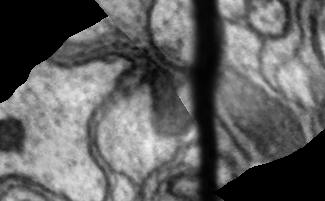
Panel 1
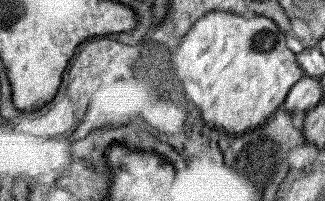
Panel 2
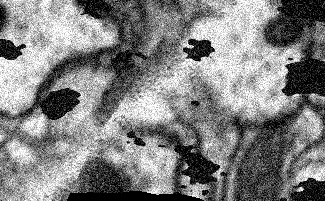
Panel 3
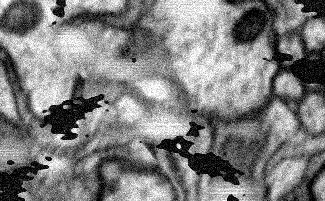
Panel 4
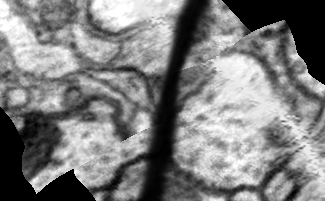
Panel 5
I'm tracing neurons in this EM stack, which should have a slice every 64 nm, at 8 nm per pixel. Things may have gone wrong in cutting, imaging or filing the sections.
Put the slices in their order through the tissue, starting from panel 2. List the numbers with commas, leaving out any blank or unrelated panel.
2, 5, 4, 3, 1

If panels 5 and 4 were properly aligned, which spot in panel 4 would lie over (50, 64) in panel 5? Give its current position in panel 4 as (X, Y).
(52, 182)

